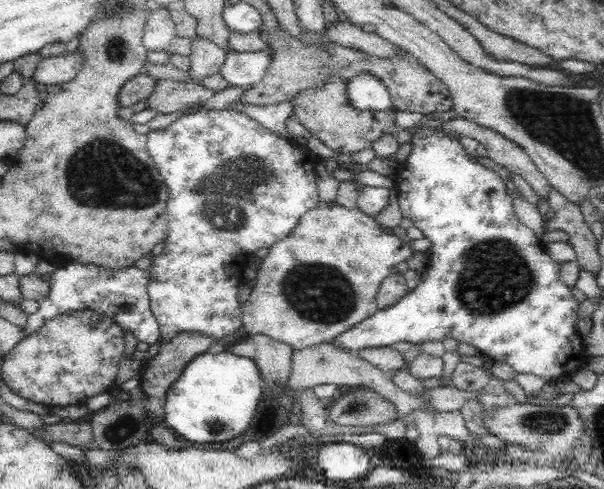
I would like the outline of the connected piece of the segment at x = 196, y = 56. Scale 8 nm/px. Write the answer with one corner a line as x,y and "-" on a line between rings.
198,36
191,40
191,45
192,53
188,57
190,59
188,73
194,79
202,80
216,74
222,68
228,54
227,50
223,50
206,38
198,38

